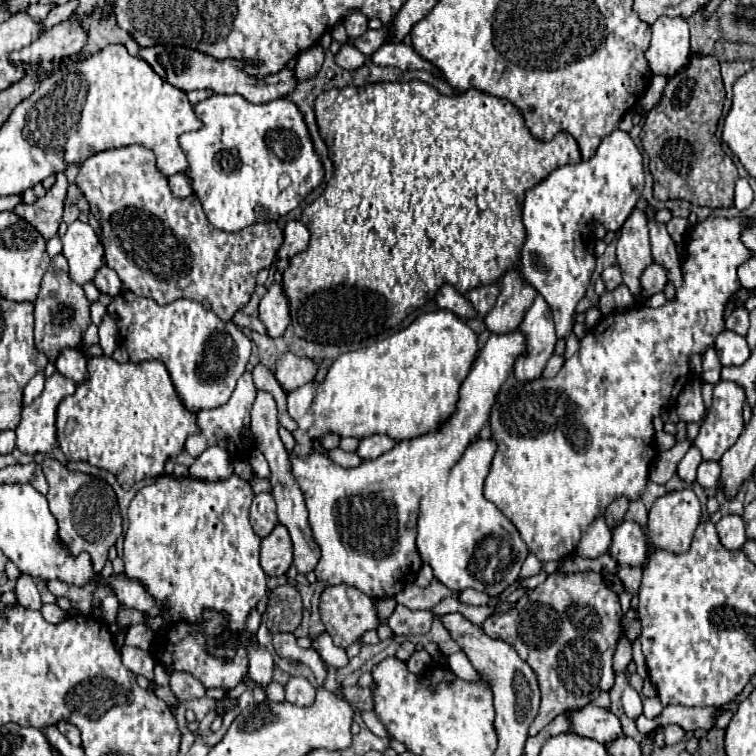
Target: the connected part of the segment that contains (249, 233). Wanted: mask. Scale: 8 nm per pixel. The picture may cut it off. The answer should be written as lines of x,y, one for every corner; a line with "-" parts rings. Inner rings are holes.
142,145
110,149
86,159
80,165
76,185
86,195
90,211
102,227
106,265
118,273
128,291
140,297
150,297
158,305
186,297
202,303
204,309
214,311
222,321
232,321
234,313
250,301
258,271
270,267
284,241
284,235
274,221
256,223
254,227
246,227
238,233
214,229
208,223
198,197
190,195
186,199
178,199
172,195
168,179
156,169
154,153
150,153
150,149
142,149

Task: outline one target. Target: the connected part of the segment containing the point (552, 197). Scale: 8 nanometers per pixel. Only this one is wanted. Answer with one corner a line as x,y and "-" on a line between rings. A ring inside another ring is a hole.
614,129
610,137
602,139
602,145
590,161
564,165
526,193
522,213
526,225
526,243
520,257
522,277
530,281
552,307
558,339
570,335
576,305
590,285
590,275
596,265
594,223
602,223
608,231
618,231
634,209
642,187
642,155
628,133

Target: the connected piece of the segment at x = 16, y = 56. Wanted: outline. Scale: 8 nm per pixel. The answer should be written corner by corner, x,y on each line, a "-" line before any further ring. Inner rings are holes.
74,11
66,21
46,29
46,33
42,33
34,43
20,51
14,51
10,55
10,61
30,61
36,67
42,61
56,61
62,57
70,57
72,53
80,53
86,41
88,33
82,27
82,15

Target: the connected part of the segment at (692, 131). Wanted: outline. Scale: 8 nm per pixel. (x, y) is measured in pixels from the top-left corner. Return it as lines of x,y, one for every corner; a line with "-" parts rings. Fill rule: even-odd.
710,55
692,57
690,67
668,81
660,101
650,109
640,133
642,147
650,157
656,199
686,199
692,205
708,207
734,205
734,183
738,171
734,161
722,151
720,139
716,137
722,105
724,85
720,63

